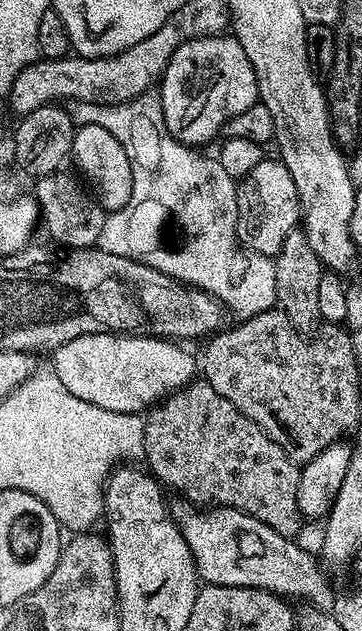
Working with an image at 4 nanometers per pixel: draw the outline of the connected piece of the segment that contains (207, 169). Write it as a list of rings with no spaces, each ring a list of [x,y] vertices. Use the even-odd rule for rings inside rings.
[[[146,93],[129,103],[112,105],[74,102],[71,114],[81,123],[103,125],[103,129],[107,129],[107,133],[123,145],[129,162],[129,200],[123,209],[106,214],[101,236],[96,241],[100,250],[134,259],[151,269],[159,269],[159,273],[167,273],[183,284],[214,295],[222,308],[229,310],[230,307],[238,315],[238,320],[244,321],[252,315],[274,310],[277,294],[273,259],[246,251],[237,241],[237,183],[227,177],[216,157],[209,156],[208,159],[200,155],[200,150],[181,143],[166,132],[157,93]]]

